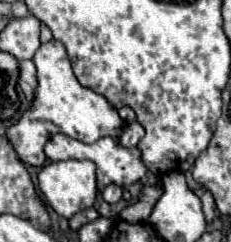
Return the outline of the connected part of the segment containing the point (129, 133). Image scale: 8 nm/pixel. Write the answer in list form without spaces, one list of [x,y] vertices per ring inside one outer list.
[[[134,122],[134,124],[130,124],[130,126],[124,128],[124,132],[122,132],[122,136],[118,138],[118,142],[120,142],[120,146],[132,148],[132,146],[138,144],[138,140],[140,140],[142,136],[144,136],[144,128],[142,128],[138,122]]]

